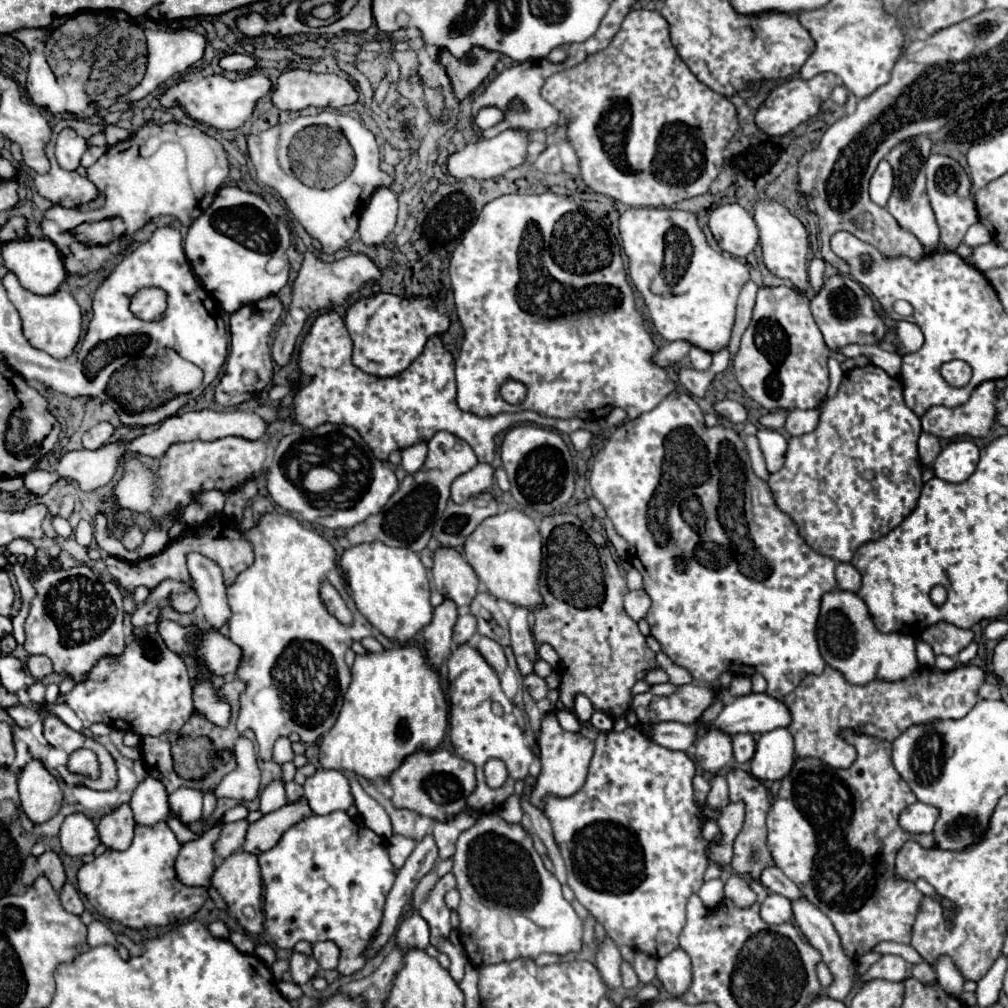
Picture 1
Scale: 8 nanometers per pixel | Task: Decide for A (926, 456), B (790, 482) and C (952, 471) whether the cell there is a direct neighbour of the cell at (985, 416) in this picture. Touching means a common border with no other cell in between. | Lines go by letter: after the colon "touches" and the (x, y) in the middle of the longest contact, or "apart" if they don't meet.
A: touches (932, 434)
B: touches (921, 424)
C: touches (961, 437)

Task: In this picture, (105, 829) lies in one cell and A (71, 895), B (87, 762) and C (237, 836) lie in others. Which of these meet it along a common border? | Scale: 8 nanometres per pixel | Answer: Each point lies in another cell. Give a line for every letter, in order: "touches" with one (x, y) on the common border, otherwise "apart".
A: apart
B: apart
C: apart

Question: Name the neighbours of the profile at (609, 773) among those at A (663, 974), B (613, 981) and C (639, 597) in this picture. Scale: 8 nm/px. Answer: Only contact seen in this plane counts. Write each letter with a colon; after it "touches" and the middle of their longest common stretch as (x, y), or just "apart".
A: touches (667, 954)
B: touches (613, 941)
C: apart

